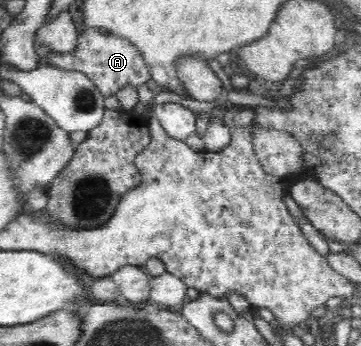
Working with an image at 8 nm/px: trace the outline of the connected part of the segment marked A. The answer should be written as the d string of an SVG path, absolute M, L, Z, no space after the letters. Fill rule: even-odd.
M84 25L78 34L78 45L74 53L50 53L48 61L63 70L81 71L89 76L103 96L115 95L124 86L138 87L152 79L151 70L143 53L123 36L105 32L102 28Z

